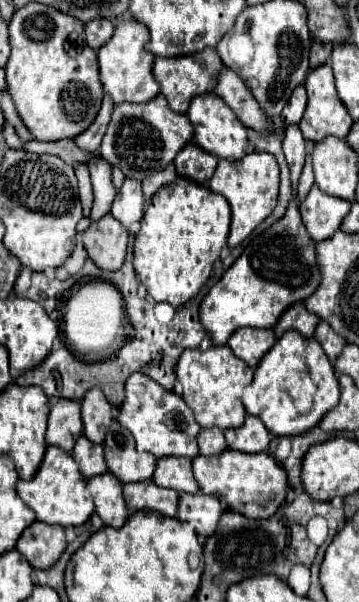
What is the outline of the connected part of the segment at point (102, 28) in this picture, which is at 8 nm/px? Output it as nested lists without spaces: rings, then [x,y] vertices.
[[[92,19],[90,23],[86,23],[86,43],[92,49],[102,47],[114,33],[114,25],[110,23],[110,19]]]

